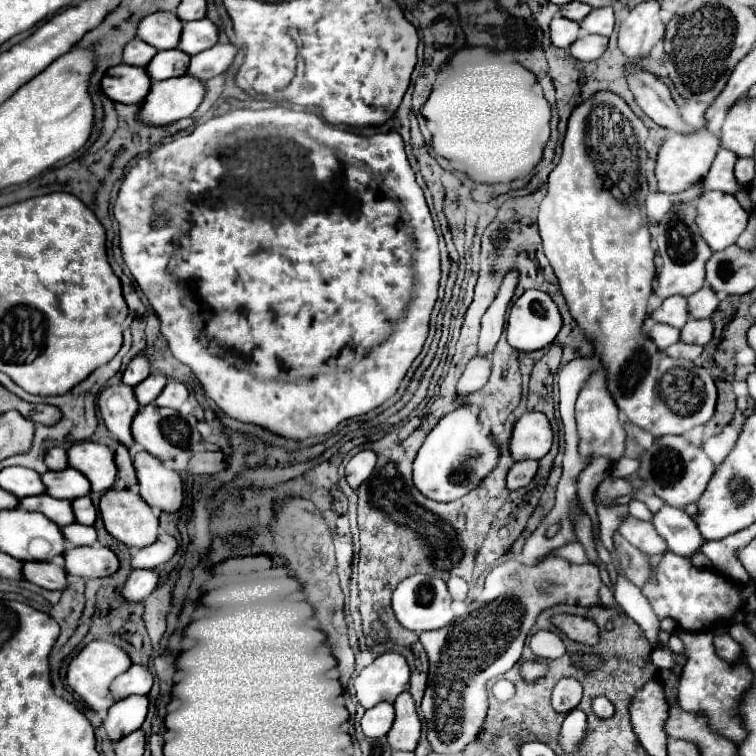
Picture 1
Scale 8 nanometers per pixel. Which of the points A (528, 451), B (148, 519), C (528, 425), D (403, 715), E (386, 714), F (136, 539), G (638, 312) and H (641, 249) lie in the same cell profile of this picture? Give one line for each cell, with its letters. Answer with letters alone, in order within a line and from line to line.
A C
B F
D
E
G H

